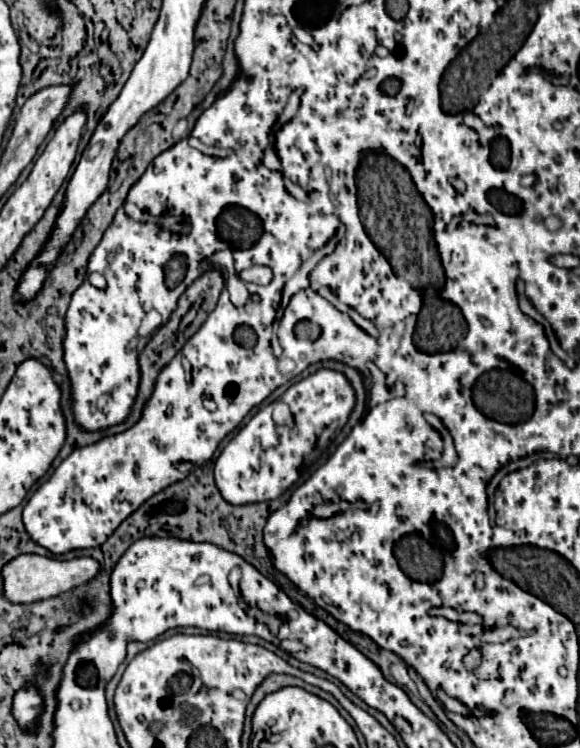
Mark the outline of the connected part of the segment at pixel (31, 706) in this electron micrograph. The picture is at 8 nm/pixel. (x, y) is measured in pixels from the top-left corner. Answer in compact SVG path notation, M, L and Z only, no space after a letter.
M27 686L19 690L13 698L13 716L17 718L23 730L35 724L35 718L41 714L41 696L37 686Z

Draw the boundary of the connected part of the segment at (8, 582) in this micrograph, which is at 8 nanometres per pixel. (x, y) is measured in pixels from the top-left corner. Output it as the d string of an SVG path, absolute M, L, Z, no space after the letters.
M19 554L1 568L3 578L3 596L13 604L31 604L37 600L47 600L59 596L79 584L91 580L99 570L99 562L93 558L73 558L73 560L55 560L37 554Z

